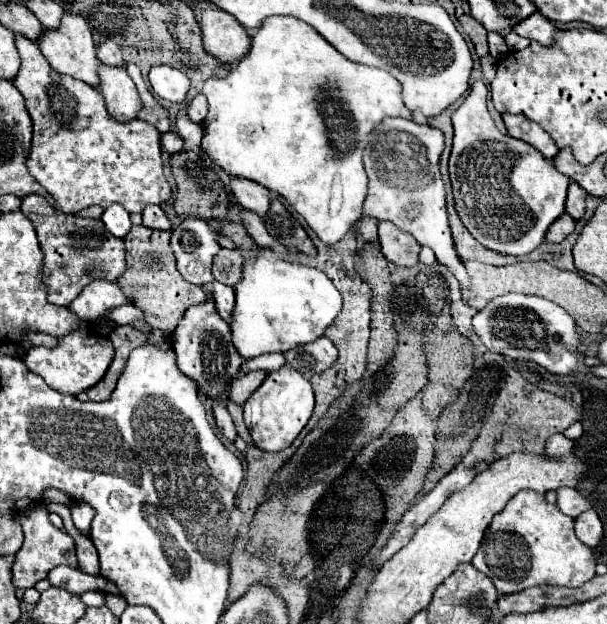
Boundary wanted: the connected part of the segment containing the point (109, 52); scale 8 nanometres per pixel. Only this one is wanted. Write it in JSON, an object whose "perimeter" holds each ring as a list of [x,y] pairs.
{"perimeter":[[[104,41],[104,43],[98,45],[98,59],[104,65],[110,65],[110,67],[122,67],[124,65],[120,47],[116,43],[112,43],[112,41]]]}

